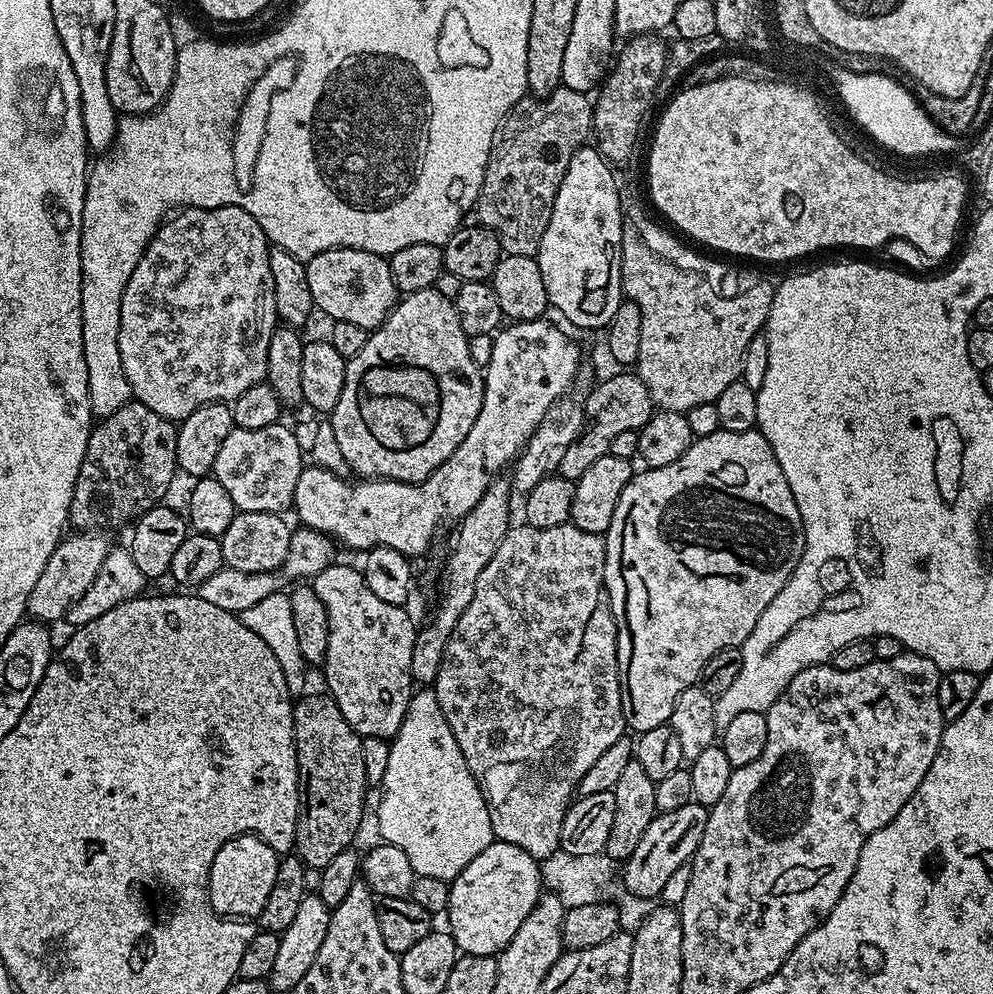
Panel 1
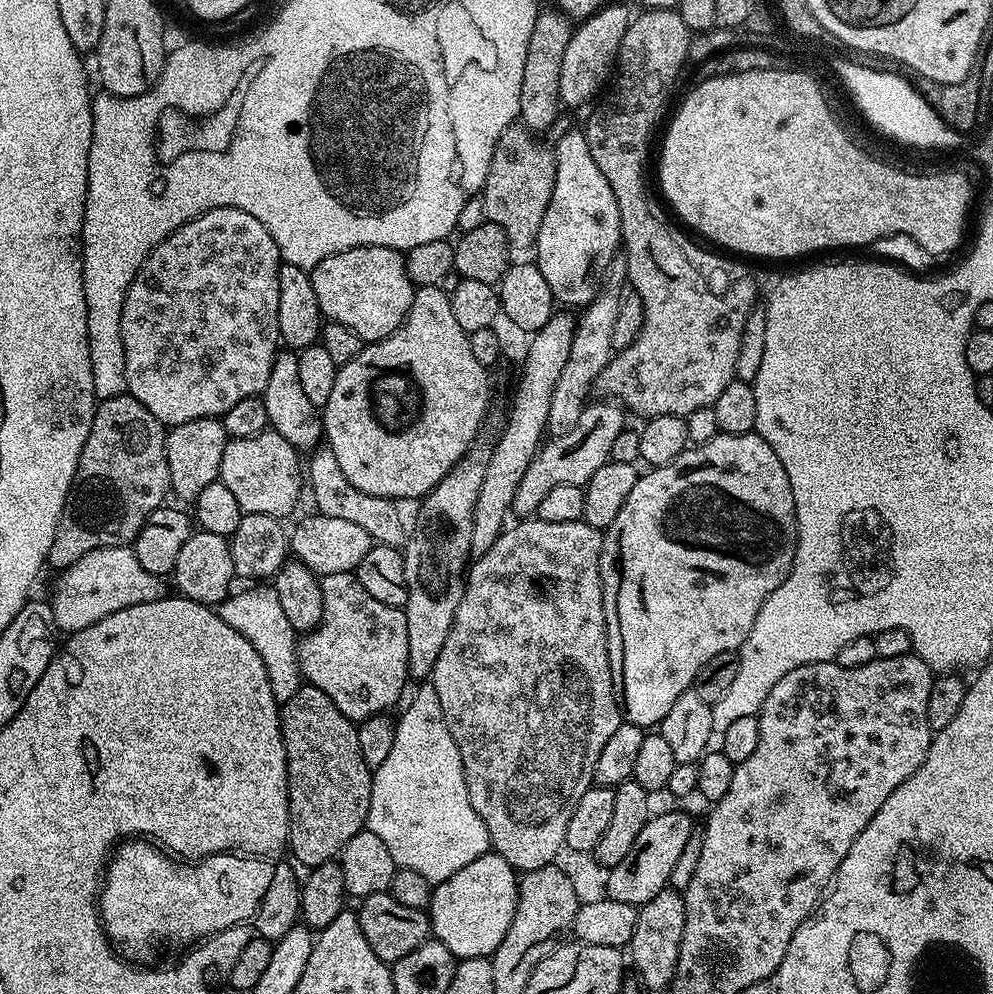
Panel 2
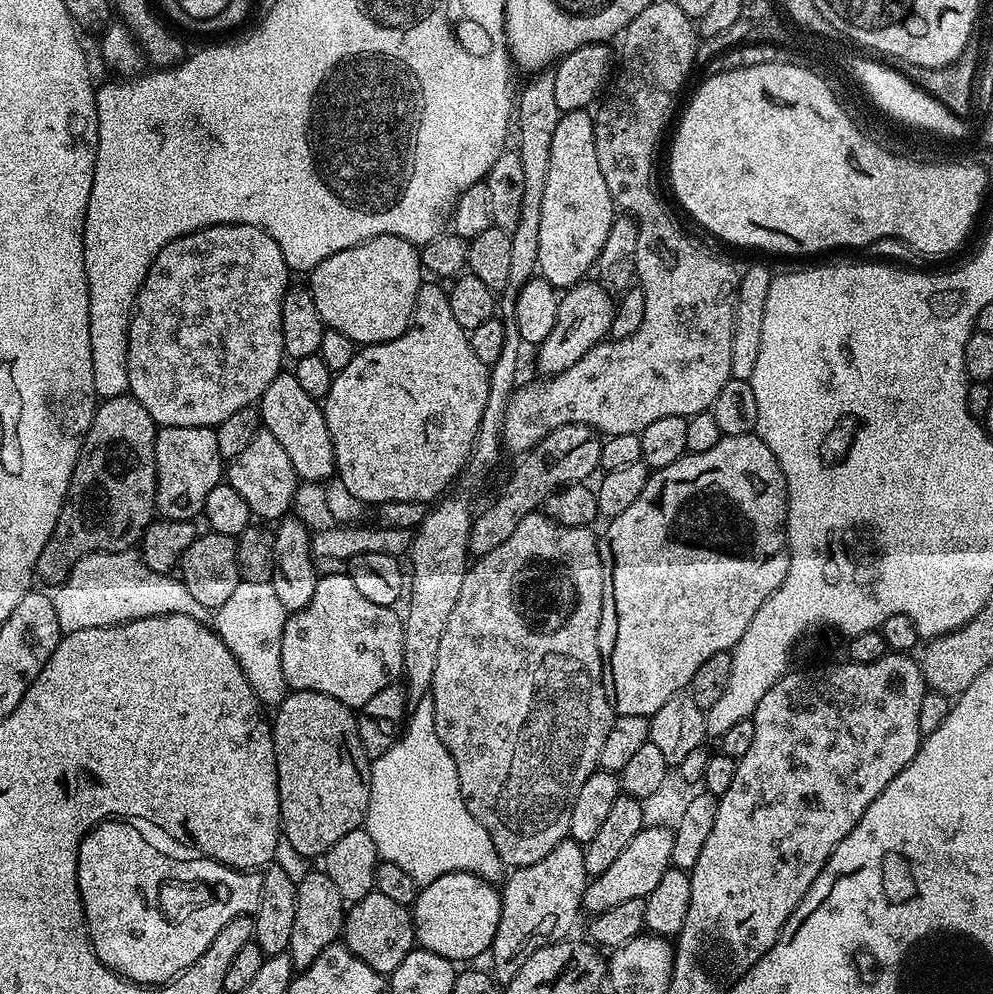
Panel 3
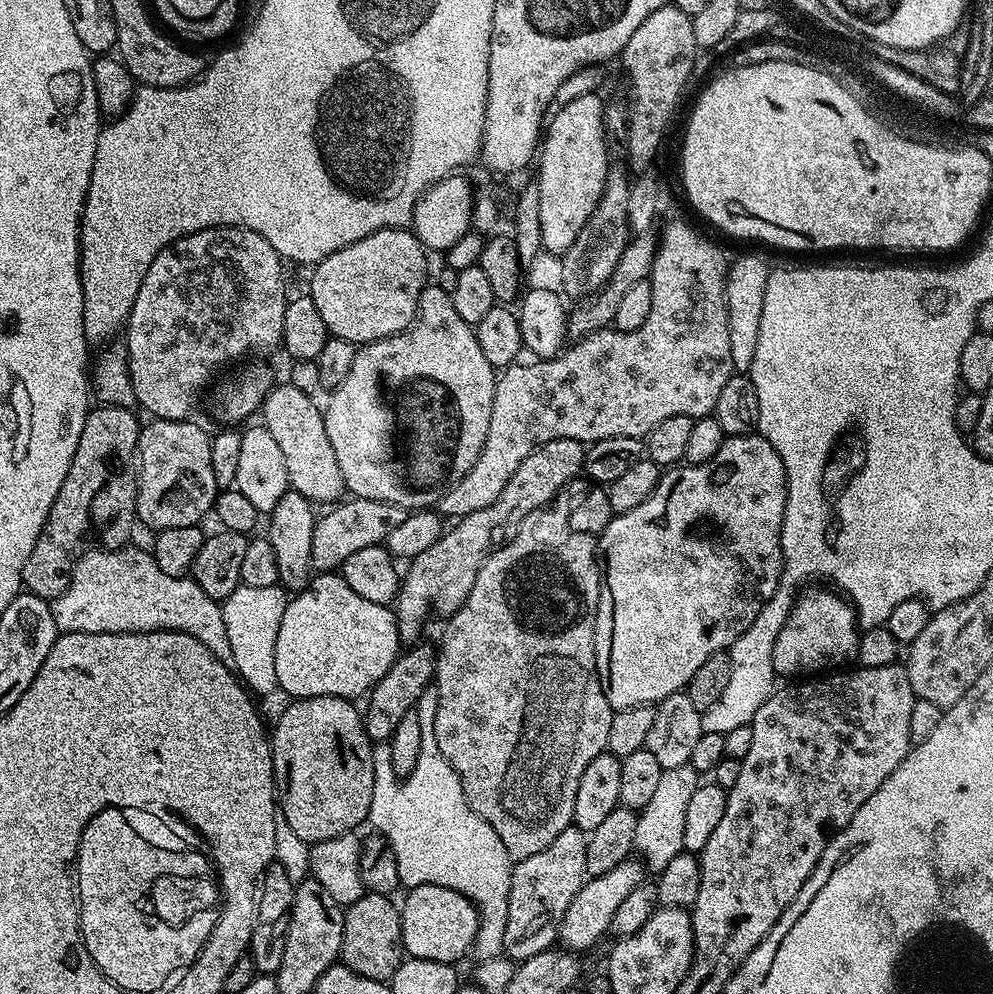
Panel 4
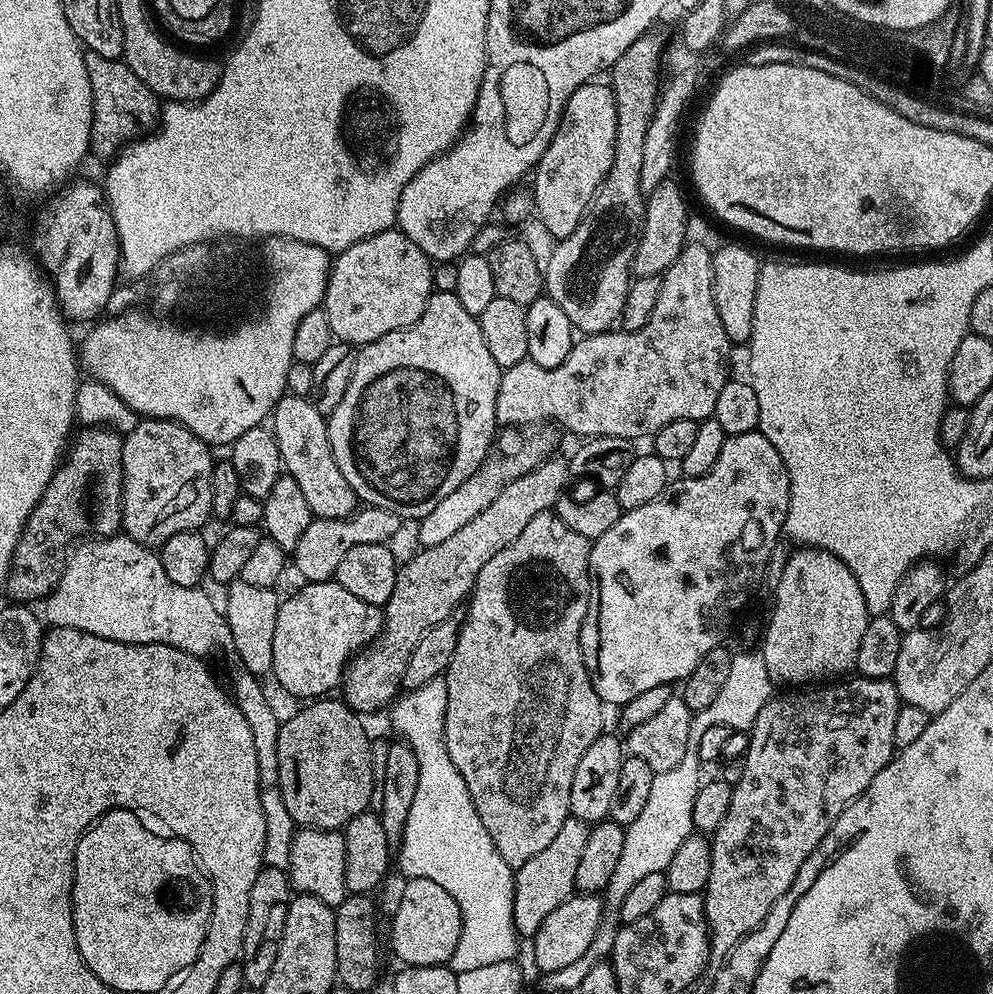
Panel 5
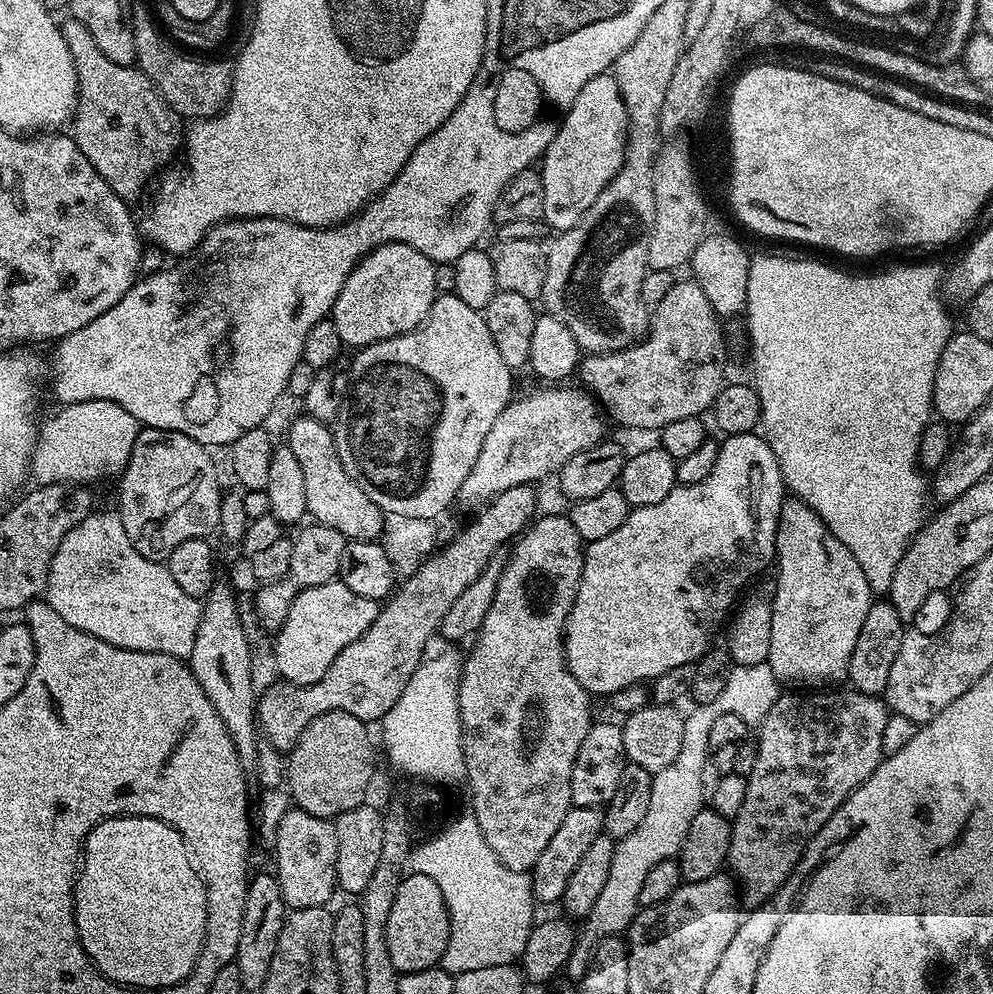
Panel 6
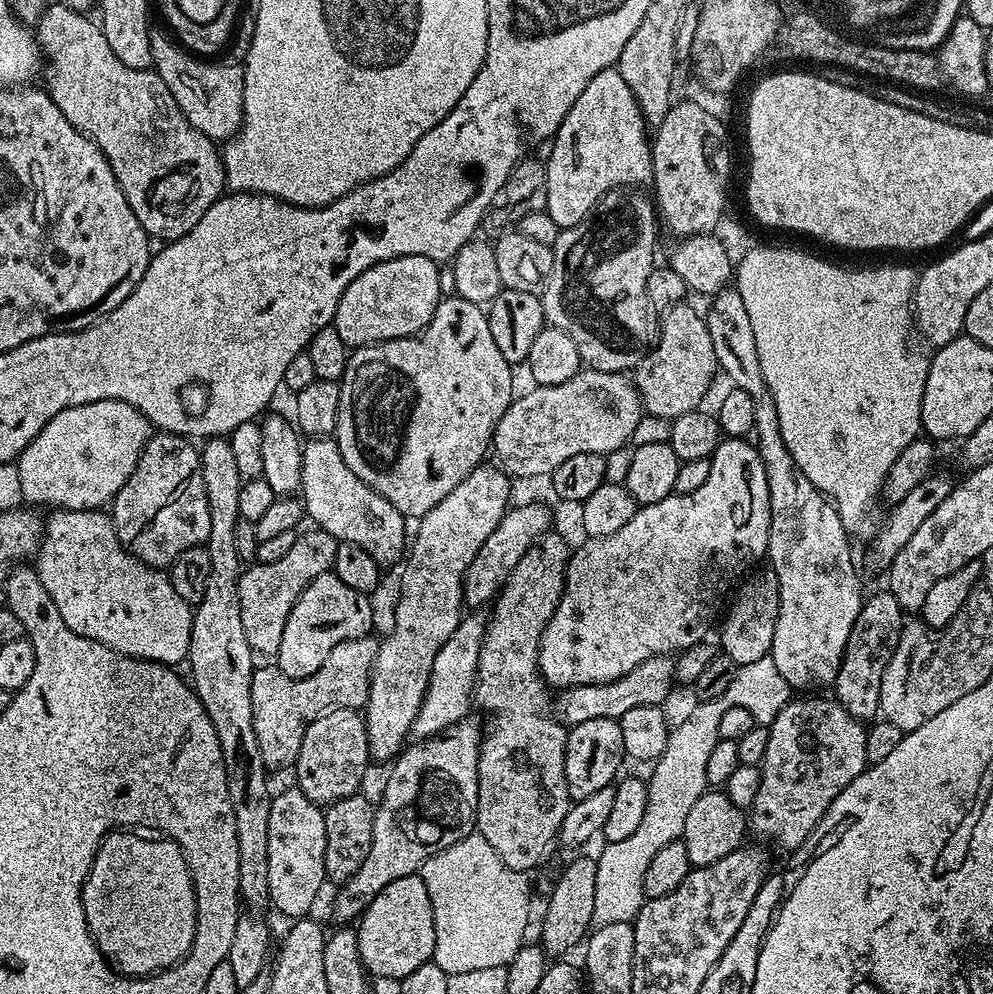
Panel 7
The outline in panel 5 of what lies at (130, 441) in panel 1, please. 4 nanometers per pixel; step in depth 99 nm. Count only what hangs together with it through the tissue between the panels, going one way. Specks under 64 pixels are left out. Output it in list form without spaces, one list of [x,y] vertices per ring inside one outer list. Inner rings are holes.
[[[96,426],[91,430],[84,430],[84,433],[78,436],[75,437],[76,445],[74,440],[70,451],[63,457],[60,467],[50,478],[38,506],[34,506],[30,518],[24,524],[24,533],[20,536],[18,546],[12,552],[12,565],[8,571],[6,591],[12,595],[13,601],[37,600],[40,602],[50,595],[62,578],[64,561],[69,557],[70,549],[85,535],[84,528],[93,524],[100,531],[97,533],[112,534],[121,527],[122,494],[124,493],[124,463],[122,462],[124,442],[121,433],[107,426]]]

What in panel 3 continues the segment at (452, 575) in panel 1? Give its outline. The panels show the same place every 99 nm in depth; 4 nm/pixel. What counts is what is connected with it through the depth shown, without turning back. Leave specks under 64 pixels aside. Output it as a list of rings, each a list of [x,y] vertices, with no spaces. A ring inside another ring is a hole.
[[[585,278],[572,285],[560,296],[558,302],[558,318],[554,318],[554,326],[550,334],[535,349],[536,364],[540,367],[539,375],[547,378],[556,376],[562,370],[570,370],[582,354],[590,351],[611,333],[617,301],[613,293],[608,292],[599,282]]]

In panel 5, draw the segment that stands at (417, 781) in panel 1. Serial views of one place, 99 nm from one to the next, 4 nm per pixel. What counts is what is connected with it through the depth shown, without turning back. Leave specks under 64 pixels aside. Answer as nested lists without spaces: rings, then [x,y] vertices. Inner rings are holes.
[[[437,678],[420,688],[407,689],[391,705],[390,713],[392,712],[393,726],[401,732],[399,735],[403,742],[412,748],[418,760],[418,790],[415,791],[414,802],[411,803],[409,817],[406,818],[404,836],[398,845],[400,872],[408,880],[430,878],[430,882],[442,886],[442,890],[446,890],[446,894],[450,894],[450,898],[458,902],[464,925],[450,961],[452,971],[458,973],[490,966],[493,962],[506,962],[517,955],[515,952],[518,937],[514,926],[516,877],[513,868],[505,862],[502,854],[498,854],[490,834],[486,834],[486,826],[482,826],[482,818],[478,818],[478,810],[474,810],[470,790],[466,790],[466,782],[462,782],[458,766],[450,762],[450,754],[444,741],[447,697],[446,682]]]

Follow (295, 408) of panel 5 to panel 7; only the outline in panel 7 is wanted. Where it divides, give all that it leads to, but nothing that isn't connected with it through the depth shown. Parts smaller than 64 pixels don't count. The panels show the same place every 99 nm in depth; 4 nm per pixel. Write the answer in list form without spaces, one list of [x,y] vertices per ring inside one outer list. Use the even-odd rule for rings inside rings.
[[[312,438],[304,444],[299,495],[310,520],[312,516],[313,525],[328,531],[339,542],[362,546],[362,550],[366,550],[376,564],[392,566],[396,559],[399,561],[405,555],[406,517],[386,498],[382,498],[382,494],[366,486],[366,482],[362,482],[350,466],[346,466],[335,439]]]

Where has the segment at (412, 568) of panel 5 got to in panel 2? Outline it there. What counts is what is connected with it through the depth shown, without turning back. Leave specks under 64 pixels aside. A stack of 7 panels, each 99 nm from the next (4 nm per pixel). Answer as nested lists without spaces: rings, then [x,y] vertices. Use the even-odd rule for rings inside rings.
[[[604,398],[601,404],[589,403],[585,406],[581,410],[577,424],[569,432],[553,435],[551,439],[543,443],[535,458],[530,462],[530,466],[526,466],[526,474],[522,478],[522,482],[518,482],[518,494],[514,494],[512,512],[515,515],[518,514],[517,517],[520,518],[531,517],[538,510],[538,502],[542,502],[542,498],[546,498],[547,492],[554,490],[554,486],[559,484],[583,486],[588,483],[590,478],[594,478],[594,473],[602,470],[602,466],[607,464],[610,459],[610,446],[614,446],[614,438],[618,438],[618,434],[624,432],[626,427],[624,416],[626,417],[625,409],[608,398]]]

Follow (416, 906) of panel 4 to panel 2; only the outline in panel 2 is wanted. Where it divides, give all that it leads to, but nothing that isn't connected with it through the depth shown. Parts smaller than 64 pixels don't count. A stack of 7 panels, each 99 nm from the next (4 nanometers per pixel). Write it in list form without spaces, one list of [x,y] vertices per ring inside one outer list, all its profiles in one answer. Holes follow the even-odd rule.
[[[489,850],[433,887],[432,900],[426,909],[431,935],[460,960],[491,957],[502,938],[506,938],[506,930],[510,930],[517,898],[516,869],[499,852]]]

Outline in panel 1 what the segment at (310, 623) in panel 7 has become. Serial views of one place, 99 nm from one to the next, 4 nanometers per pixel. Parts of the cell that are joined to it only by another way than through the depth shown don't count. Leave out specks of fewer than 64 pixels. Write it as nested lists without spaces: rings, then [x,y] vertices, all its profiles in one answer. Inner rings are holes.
[[[343,562],[326,566],[322,574],[311,577],[310,587],[316,591],[318,598],[322,598],[322,606],[326,606],[326,618],[330,622],[330,642],[322,665],[324,680],[328,683],[327,691],[334,698],[338,710],[342,710],[342,718],[350,722],[359,736],[377,736],[391,741],[398,734],[402,718],[406,718],[408,703],[412,701],[414,681],[410,654],[414,654],[418,624],[412,621],[407,607],[382,602],[382,598],[376,597],[374,590],[366,586],[364,573],[359,567],[351,568]]]

